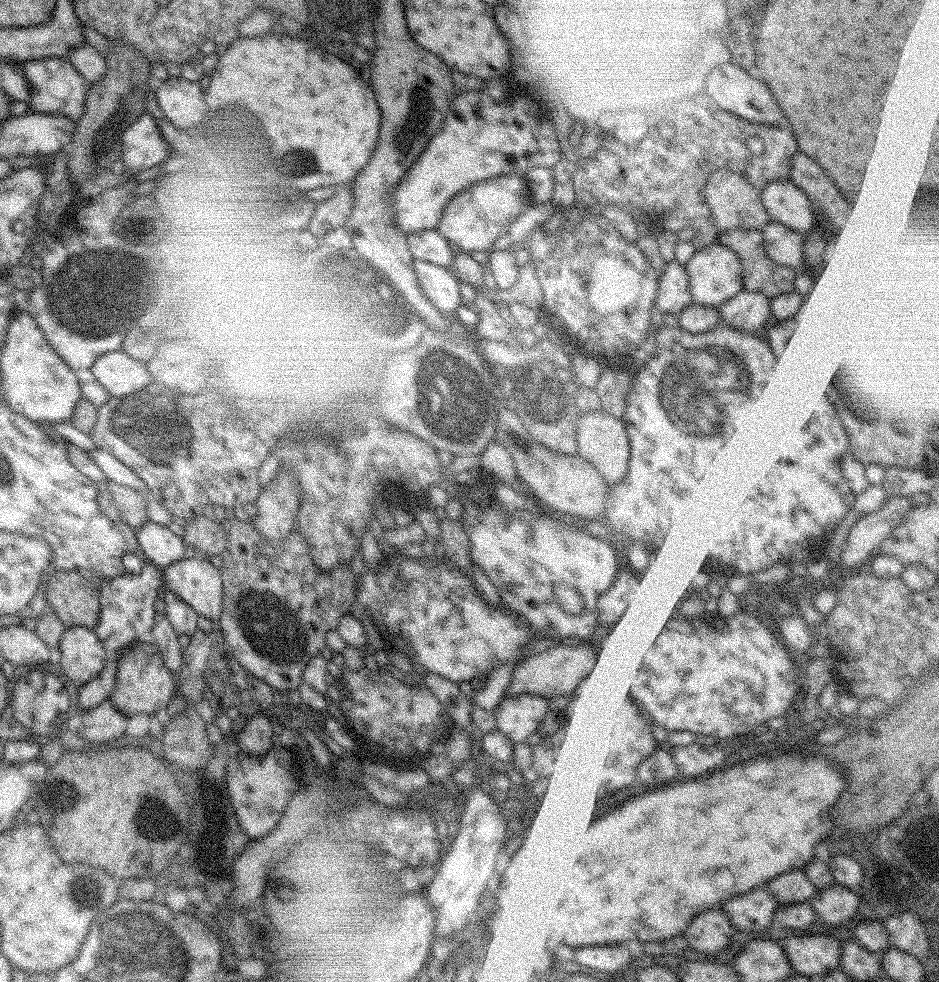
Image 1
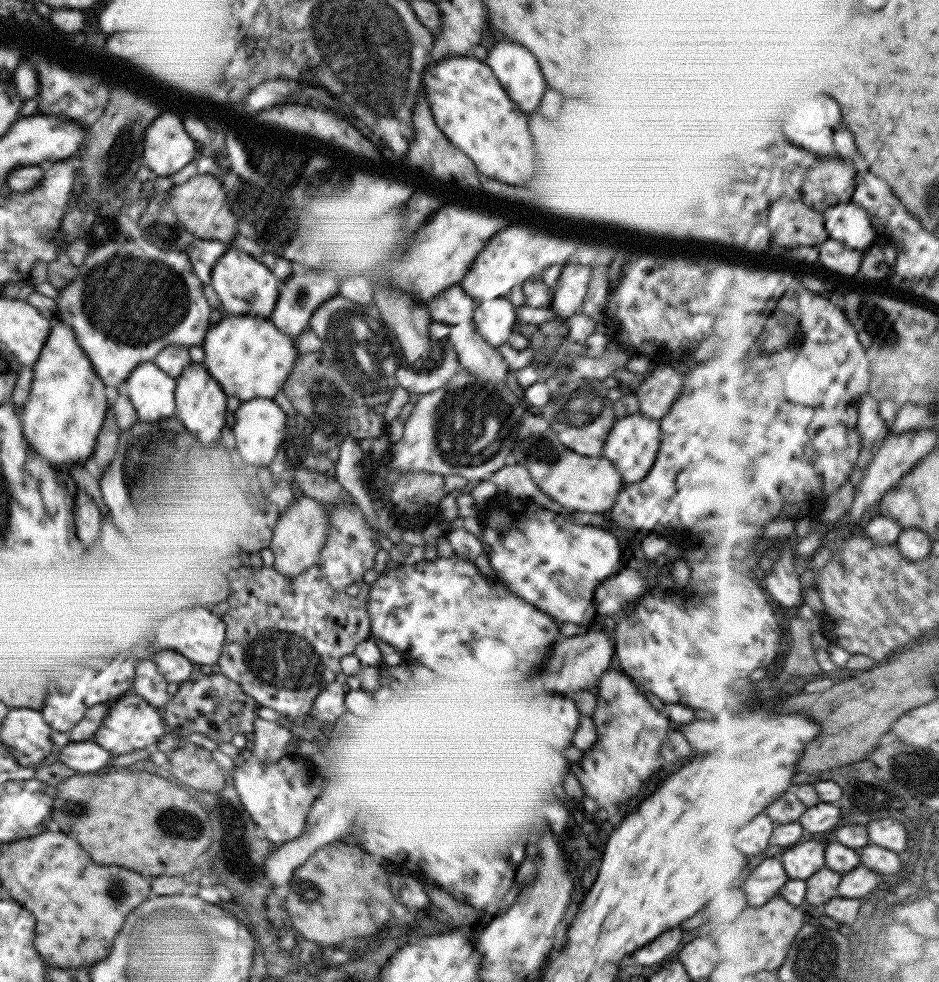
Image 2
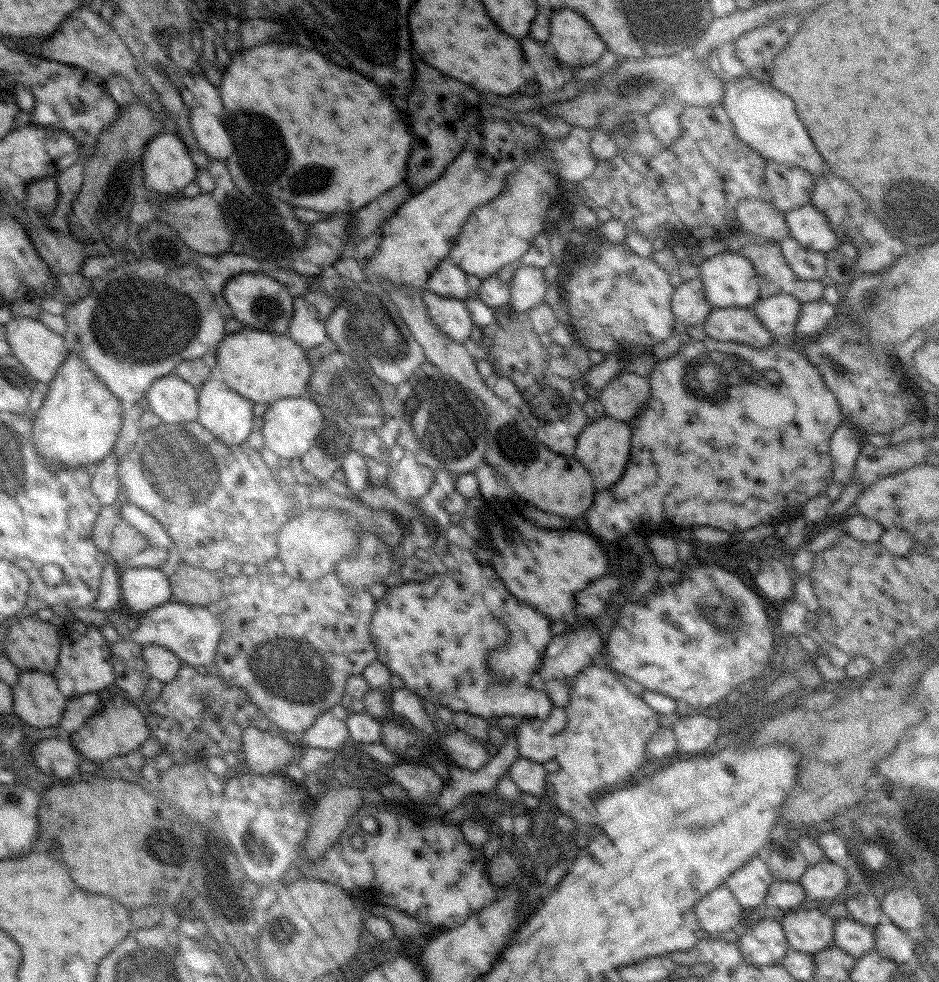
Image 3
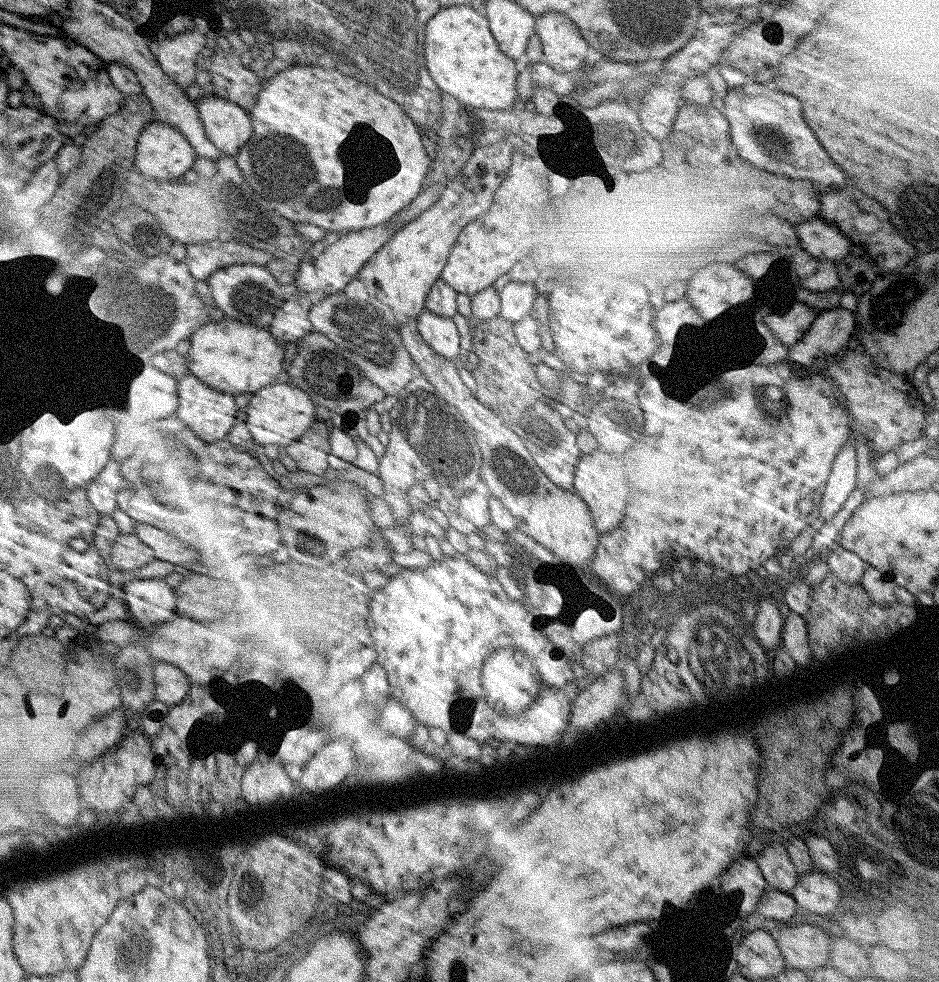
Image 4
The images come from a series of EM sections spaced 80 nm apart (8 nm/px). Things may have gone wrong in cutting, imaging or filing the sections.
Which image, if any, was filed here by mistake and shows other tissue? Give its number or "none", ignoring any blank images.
none

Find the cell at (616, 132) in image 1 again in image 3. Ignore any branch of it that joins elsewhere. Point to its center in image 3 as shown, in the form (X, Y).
(664, 120)

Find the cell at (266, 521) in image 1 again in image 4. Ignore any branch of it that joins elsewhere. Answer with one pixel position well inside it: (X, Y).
(321, 522)

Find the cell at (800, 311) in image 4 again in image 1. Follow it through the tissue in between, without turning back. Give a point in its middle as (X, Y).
(751, 312)

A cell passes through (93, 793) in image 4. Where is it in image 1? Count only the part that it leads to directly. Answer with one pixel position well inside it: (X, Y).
(142, 680)

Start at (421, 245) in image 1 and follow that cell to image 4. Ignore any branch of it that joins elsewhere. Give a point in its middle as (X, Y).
(442, 300)

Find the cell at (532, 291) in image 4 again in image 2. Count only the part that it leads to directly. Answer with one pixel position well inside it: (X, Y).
(572, 289)

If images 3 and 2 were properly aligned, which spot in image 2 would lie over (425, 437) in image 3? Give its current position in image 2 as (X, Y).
(443, 446)

